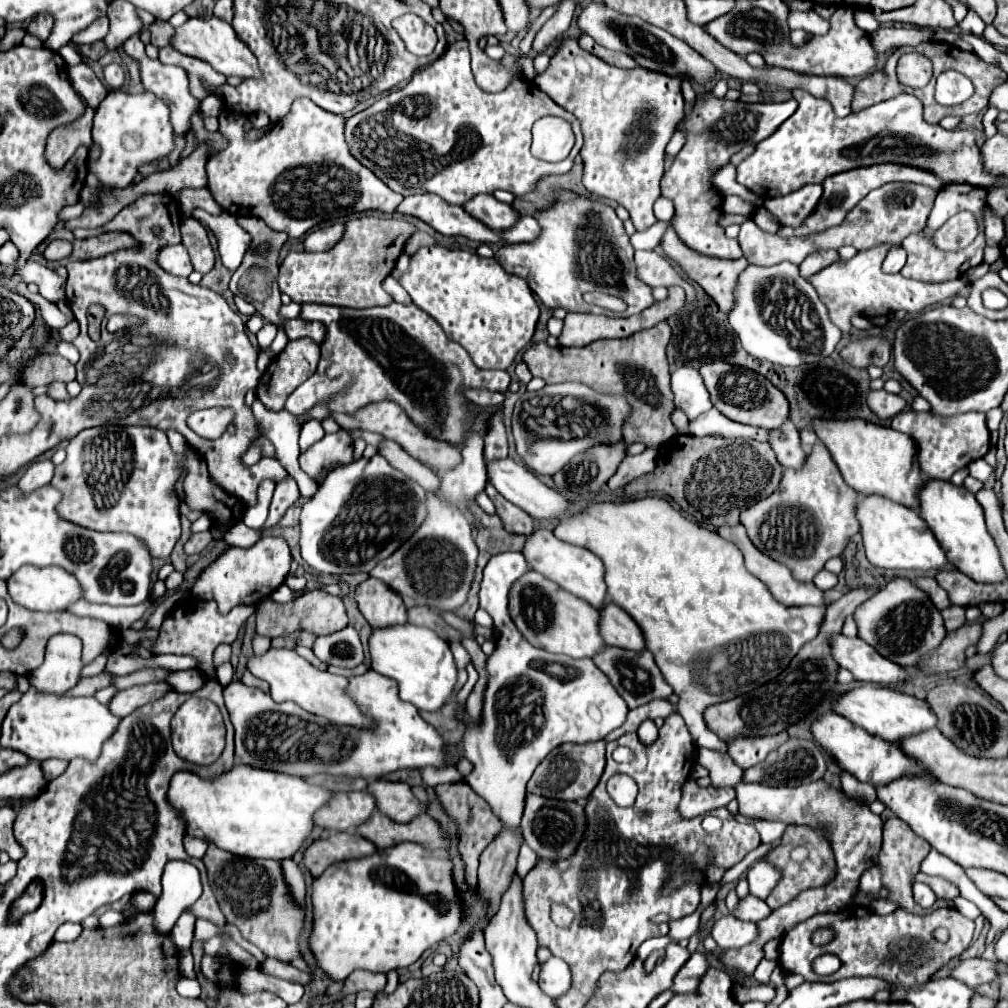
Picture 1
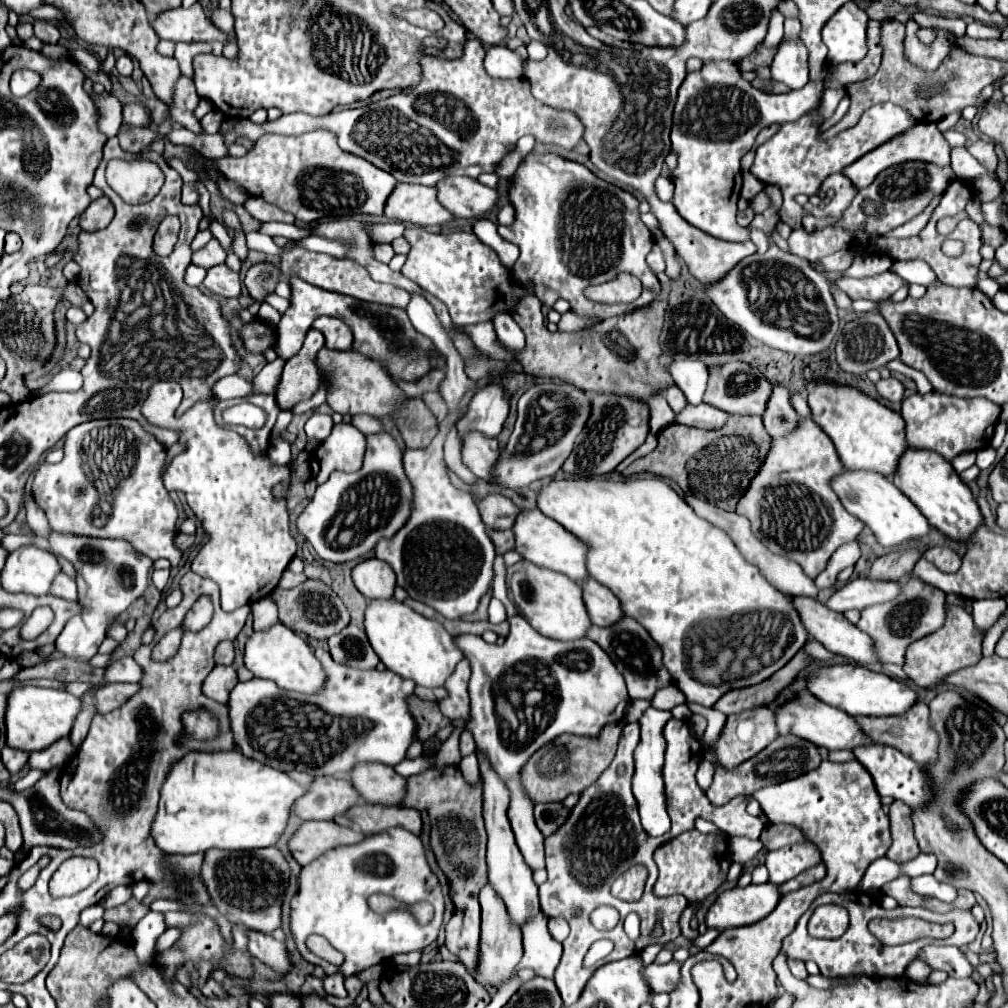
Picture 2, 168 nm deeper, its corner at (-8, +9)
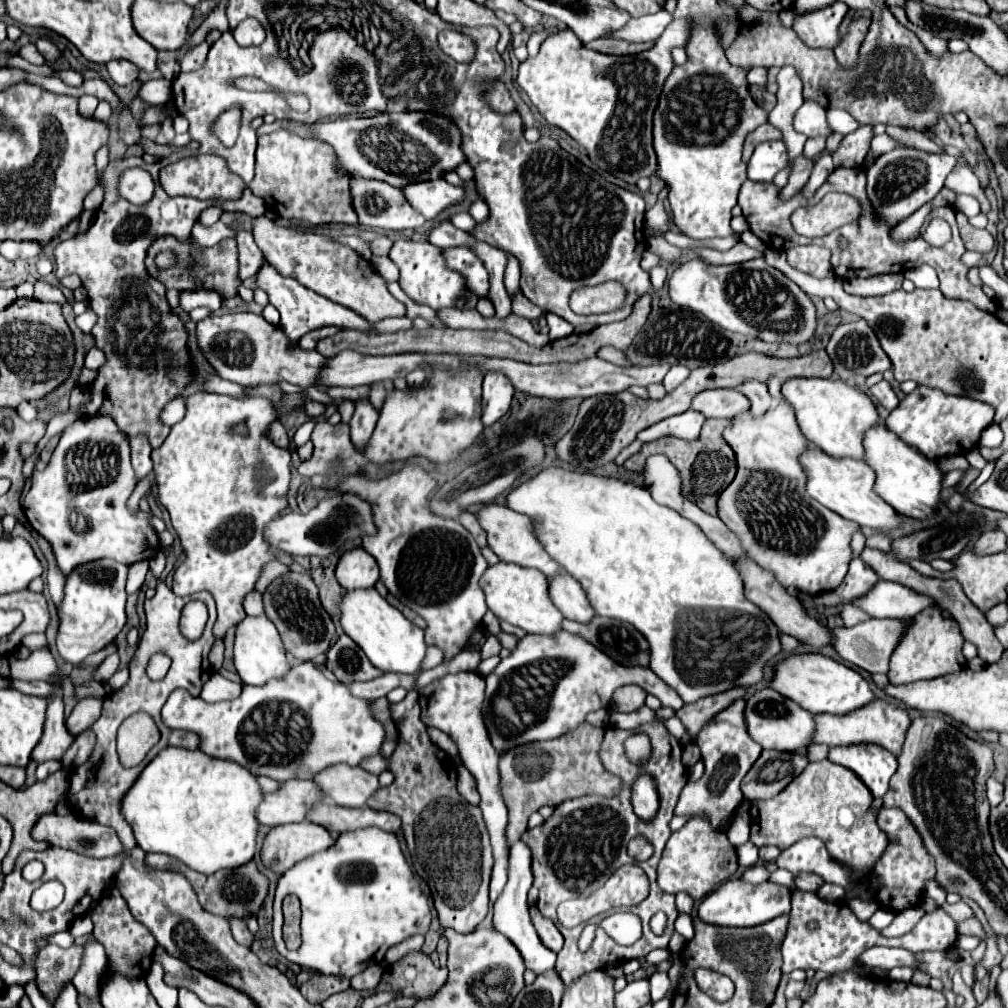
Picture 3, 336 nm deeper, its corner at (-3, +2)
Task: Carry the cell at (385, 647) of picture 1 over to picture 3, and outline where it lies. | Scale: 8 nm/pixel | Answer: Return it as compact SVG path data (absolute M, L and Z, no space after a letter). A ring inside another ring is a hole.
M376 589L344 591L340 603L340 625L348 637L366 653L374 667L386 673L416 673L426 653L424 631L392 607Z

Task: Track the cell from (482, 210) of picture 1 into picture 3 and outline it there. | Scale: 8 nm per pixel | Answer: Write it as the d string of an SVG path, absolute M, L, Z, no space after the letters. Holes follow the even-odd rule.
M434 179L434 181L418 181L414 185L406 185L404 197L422 213L426 219L434 219L444 207L458 203L464 197L462 187L450 185L444 179Z

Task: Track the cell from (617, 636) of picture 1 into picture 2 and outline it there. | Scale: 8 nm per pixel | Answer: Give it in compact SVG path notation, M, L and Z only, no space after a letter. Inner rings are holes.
M587 578L587 582L583 582L583 598L585 598L589 618L595 626L607 628L625 616L619 598L615 598L611 590L595 582L593 578Z

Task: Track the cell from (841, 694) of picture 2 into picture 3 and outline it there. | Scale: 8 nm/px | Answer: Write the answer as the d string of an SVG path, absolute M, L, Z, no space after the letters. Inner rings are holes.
M796 653L786 657L774 667L774 677L770 681L770 689L790 697L794 703L802 705L810 713L836 713L844 715L874 701L874 695L866 683L866 679L854 669L838 663L820 653Z

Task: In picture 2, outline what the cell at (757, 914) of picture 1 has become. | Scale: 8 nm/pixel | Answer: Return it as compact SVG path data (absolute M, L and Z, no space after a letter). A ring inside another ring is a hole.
M749 884L745 888L731 888L719 894L707 912L709 928L737 928L753 924L771 914L781 894L775 884Z

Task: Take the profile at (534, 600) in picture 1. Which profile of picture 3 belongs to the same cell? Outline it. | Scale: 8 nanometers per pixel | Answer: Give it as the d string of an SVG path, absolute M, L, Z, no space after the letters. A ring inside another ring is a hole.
M498 561L496 565L490 565L486 573L482 575L482 591L486 597L488 609L502 621L508 621L510 625L516 625L524 629L526 633L544 633L552 635L560 629L562 613L556 609L556 605L548 597L548 579L538 569L528 569L512 563Z

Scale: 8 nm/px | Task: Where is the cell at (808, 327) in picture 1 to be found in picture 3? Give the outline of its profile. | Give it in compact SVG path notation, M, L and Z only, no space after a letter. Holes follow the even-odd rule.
M702 259L686 261L670 275L668 295L676 305L702 313L722 329L758 337L762 341L806 343L816 331L816 311L808 295L764 259L752 259L738 265L710 265ZM788 299L794 299L794 311L790 311L788 317L774 321L772 311Z

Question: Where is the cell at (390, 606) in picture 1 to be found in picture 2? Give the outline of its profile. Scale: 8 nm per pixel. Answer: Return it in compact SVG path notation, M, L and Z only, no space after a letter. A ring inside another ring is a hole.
M377 558L357 564L353 568L353 582L367 600L389 600L395 596L395 572L387 562Z

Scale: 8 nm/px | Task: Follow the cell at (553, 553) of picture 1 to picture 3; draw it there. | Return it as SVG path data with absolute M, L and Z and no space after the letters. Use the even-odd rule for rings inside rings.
M496 503L482 505L476 513L478 513L478 523L486 531L488 547L498 555L500 561L516 563L516 565L522 565L522 567L540 569L548 579L560 573L560 565L554 559L550 559L550 555L542 549L540 541L536 539L534 529L530 525L530 517L524 517L524 515L508 509L506 505L496 505Z

